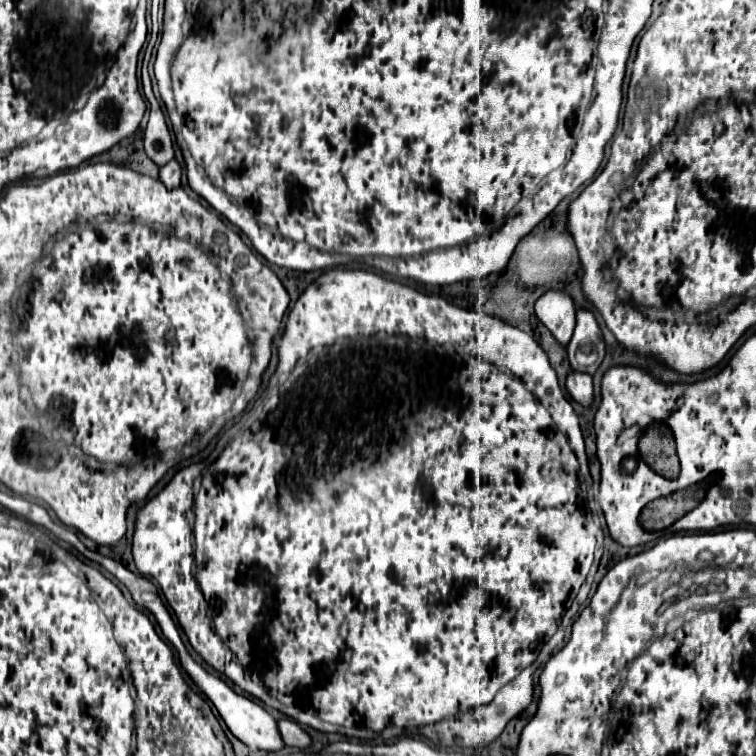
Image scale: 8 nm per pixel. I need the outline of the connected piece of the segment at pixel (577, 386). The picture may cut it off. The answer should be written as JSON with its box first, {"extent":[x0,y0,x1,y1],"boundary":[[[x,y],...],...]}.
{"extent":[565,370,593,406],"boundary":[[[571,370],[567,374],[565,386],[567,386],[567,392],[571,394],[573,400],[581,402],[583,406],[589,406],[591,404],[591,400],[593,400],[593,380],[591,380],[589,374]]]}

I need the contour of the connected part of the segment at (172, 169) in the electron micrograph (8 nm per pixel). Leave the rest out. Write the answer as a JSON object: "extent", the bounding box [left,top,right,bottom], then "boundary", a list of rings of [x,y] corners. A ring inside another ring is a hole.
{"extent":[159,158,181,188],"boundary":[[[173,158],[173,160],[167,162],[165,166],[161,166],[159,178],[161,178],[161,182],[163,182],[167,188],[179,186],[179,180],[181,180],[181,166],[179,166],[179,162]]]}

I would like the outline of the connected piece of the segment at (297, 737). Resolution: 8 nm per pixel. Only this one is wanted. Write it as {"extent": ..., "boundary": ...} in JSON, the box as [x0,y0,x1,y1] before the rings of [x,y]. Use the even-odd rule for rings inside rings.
{"extent":[277,718,311,748],"boundary":[[[281,718],[277,720],[277,728],[281,732],[281,738],[285,742],[285,746],[295,746],[295,748],[307,748],[311,744],[311,738],[307,736],[305,730],[301,730],[301,726],[289,718]]]}

